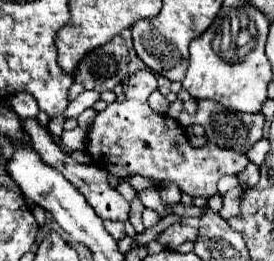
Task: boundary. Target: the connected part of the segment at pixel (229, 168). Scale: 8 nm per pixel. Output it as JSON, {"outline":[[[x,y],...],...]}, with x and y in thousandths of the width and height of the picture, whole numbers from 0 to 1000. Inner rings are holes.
{"outline":[[[529,264],[471,295],[456,387],[398,395],[391,418],[354,433],[339,479],[318,502],[310,579],[383,655],[427,686],[464,686],[485,670],[536,678],[558,709],[639,701],[661,739],[697,755],[785,747],[792,693],[814,670],[865,670],[909,625],[901,594],[807,571],[785,548],[763,548],[734,571],[697,563],[690,525],[646,456],[558,425],[536,395],[536,372],[573,341],[573,295]]]}

